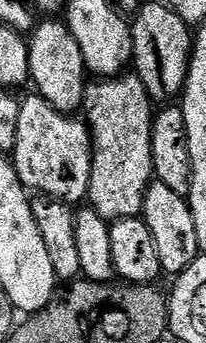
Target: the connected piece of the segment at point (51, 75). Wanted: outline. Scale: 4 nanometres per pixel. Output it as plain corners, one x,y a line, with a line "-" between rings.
44,21
29,38
29,80
34,83
39,98
61,114
73,114
84,102
86,78
84,66
86,60
81,54
81,47
73,39
67,26
60,21

